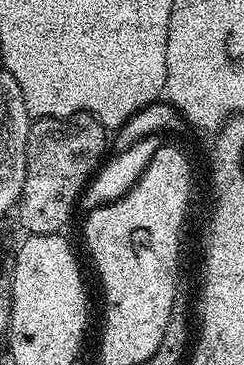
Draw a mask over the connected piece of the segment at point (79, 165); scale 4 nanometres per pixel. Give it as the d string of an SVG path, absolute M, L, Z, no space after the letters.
M92 114L32 121L27 141L25 188L17 207L19 222L28 235L57 234L64 229L62 226L70 220L75 206L77 210L84 186L104 161L107 144L109 148L108 131Z

